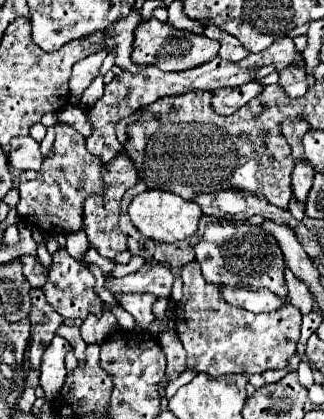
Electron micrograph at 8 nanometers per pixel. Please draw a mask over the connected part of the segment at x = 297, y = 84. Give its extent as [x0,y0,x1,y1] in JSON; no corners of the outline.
[278,68,308,98]

